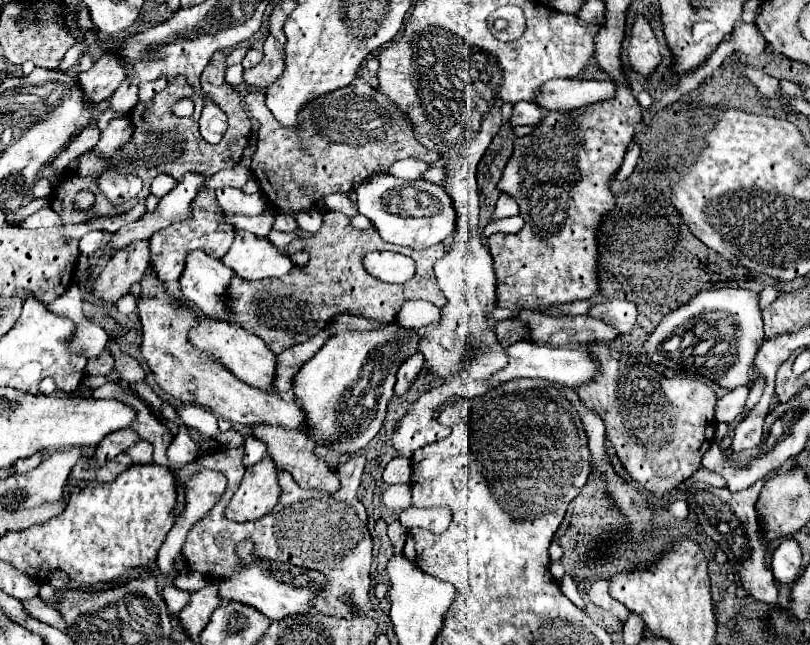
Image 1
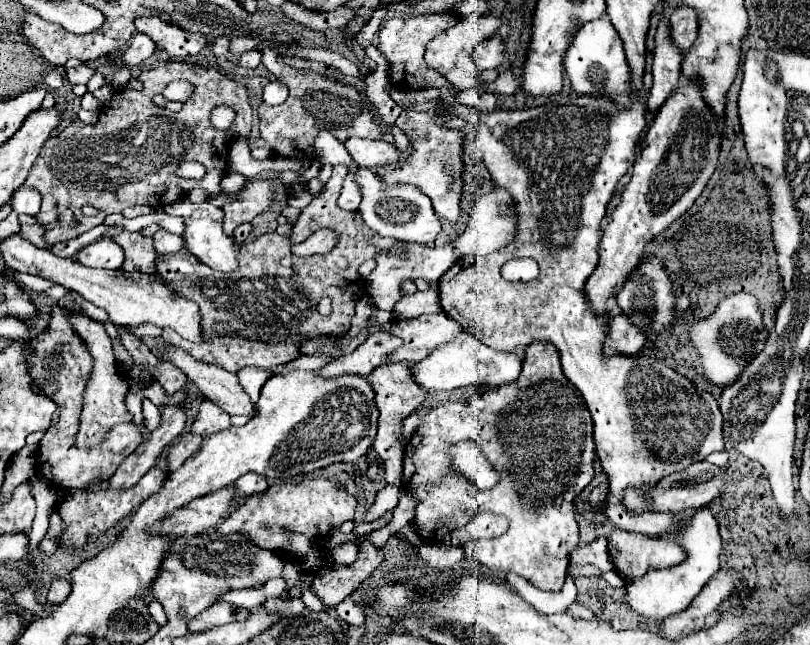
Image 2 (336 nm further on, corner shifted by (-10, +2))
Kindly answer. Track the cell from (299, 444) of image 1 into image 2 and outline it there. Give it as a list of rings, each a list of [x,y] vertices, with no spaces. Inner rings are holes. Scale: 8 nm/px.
[[[169,346],[169,348],[163,348],[161,354],[163,354],[169,362],[173,362],[187,378],[191,378],[191,380],[197,384],[197,388],[201,390],[201,394],[203,394],[205,398],[209,398],[211,402],[215,402],[215,404],[217,404],[219,408],[223,408],[227,414],[231,414],[231,416],[243,414],[243,416],[249,416],[249,418],[253,418],[253,416],[257,414],[257,408],[255,408],[255,404],[251,404],[251,398],[249,398],[249,394],[245,392],[245,388],[241,386],[237,374],[227,372],[227,370],[223,370],[221,366],[195,360],[191,354],[187,354],[187,352],[181,350],[181,348],[171,348],[171,346]]]

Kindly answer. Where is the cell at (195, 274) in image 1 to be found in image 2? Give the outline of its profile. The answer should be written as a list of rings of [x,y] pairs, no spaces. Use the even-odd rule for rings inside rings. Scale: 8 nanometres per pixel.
[[[159,230],[153,234],[153,242],[159,254],[175,254],[179,250],[185,250],[185,242],[181,236],[171,234],[167,230]]]

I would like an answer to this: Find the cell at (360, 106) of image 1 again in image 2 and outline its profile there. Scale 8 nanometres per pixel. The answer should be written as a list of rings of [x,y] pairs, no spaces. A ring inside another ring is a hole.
[[[263,48],[263,64],[265,68],[289,88],[289,98],[279,106],[269,106],[265,102],[259,104],[259,130],[261,138],[267,142],[271,152],[281,158],[295,158],[295,160],[309,160],[317,156],[317,150],[313,146],[317,134],[325,128],[329,130],[339,142],[345,142],[347,138],[359,136],[359,138],[371,138],[381,140],[385,138],[385,130],[375,118],[373,106],[363,100],[361,92],[349,84],[343,84],[337,78],[331,78],[327,74],[315,72],[315,70],[303,70],[297,72],[289,64],[283,62],[283,56],[277,54],[273,48]]]

